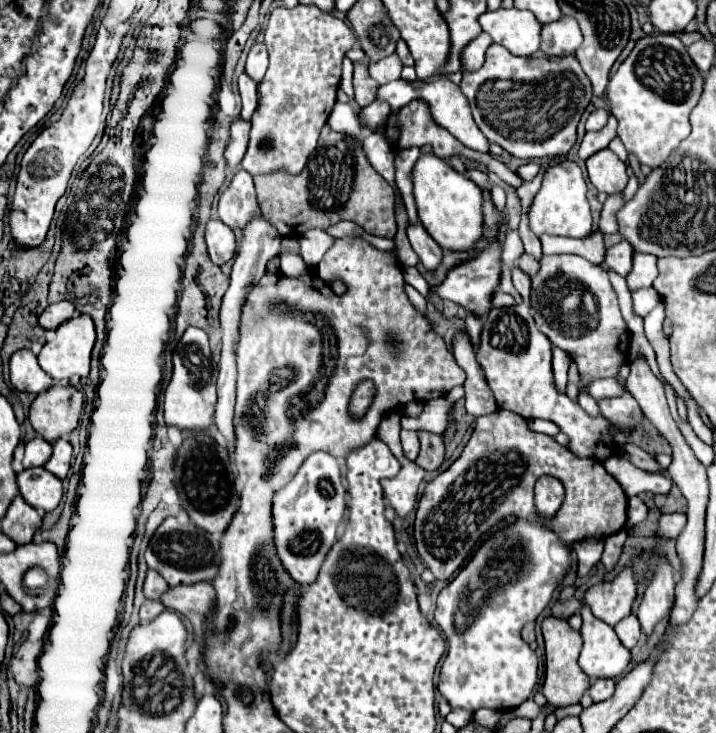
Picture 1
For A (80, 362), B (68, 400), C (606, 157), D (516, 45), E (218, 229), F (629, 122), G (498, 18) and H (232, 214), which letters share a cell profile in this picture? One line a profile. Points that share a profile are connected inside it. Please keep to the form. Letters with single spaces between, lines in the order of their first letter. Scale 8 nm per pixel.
A
B
C
D G
E
F
H

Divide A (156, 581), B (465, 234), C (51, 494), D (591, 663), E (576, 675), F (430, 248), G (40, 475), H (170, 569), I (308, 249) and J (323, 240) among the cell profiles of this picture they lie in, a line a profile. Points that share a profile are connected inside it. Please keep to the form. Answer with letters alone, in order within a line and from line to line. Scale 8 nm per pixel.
A
B
C G
D
E
F
H
I J

